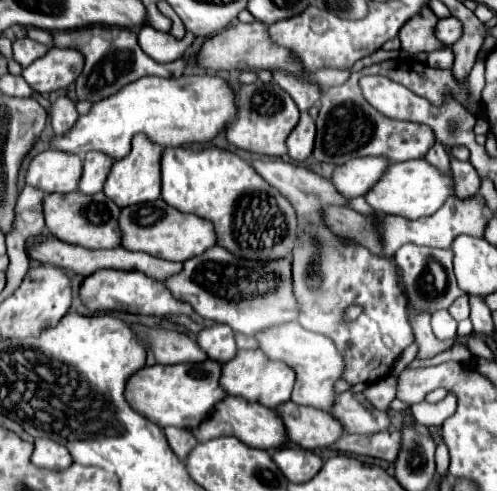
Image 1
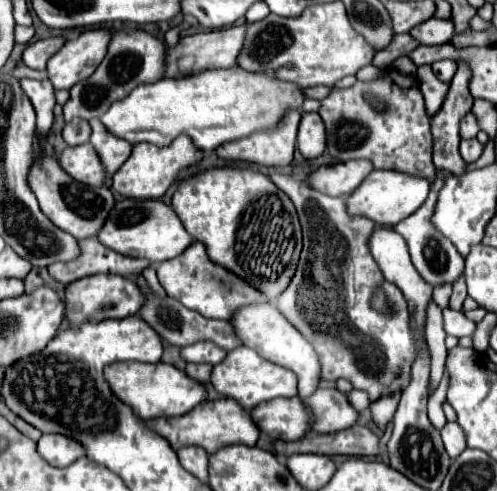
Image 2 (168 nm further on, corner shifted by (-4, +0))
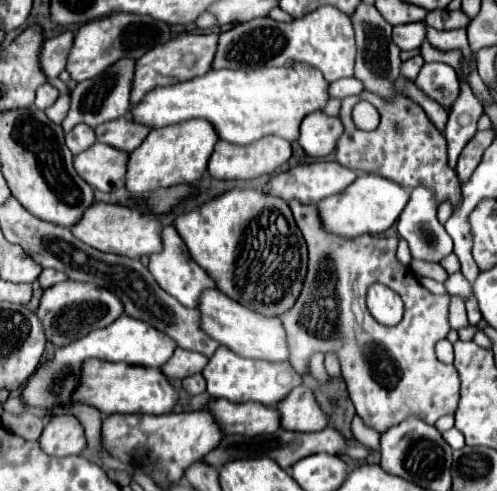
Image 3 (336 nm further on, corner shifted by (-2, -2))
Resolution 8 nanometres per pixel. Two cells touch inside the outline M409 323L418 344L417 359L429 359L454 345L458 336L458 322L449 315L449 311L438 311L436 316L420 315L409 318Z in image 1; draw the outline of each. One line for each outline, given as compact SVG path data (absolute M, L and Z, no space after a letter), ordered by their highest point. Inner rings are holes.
M438 311L436 316L430 317L432 332L438 340L454 341L458 336L458 322L449 315L449 311Z
M420 315L417 318L409 318L409 323L415 337L415 343L418 344L417 359L429 359L441 352L452 348L454 341L438 340L432 332L430 324L430 315Z

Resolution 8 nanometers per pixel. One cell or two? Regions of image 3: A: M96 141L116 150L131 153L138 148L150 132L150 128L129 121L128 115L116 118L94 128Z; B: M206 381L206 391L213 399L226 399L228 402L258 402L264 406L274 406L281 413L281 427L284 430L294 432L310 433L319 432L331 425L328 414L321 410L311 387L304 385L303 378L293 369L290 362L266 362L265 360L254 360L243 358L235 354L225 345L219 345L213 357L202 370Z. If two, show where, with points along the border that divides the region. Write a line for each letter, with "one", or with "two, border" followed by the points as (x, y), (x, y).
A: one
B: two, border (303, 385), (297, 385), (276, 407)

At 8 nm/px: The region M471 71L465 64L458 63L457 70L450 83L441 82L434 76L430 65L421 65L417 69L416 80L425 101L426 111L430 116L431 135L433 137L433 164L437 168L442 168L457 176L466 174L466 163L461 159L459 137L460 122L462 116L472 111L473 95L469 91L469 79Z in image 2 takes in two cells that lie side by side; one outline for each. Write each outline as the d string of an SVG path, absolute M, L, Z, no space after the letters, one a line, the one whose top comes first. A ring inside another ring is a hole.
M458 63L457 70L449 83L449 90L446 92L445 100L441 103L441 108L434 112L430 117L431 135L433 137L433 164L437 168L442 168L457 176L466 174L466 163L461 159L460 143L462 138L459 137L460 122L462 116L472 111L473 95L469 91L469 79L471 71L465 64Z
M430 65L418 67L416 80L418 80L419 87L422 89L428 116L431 117L434 112L437 112L438 108L441 108L441 103L445 100L446 92L449 90L449 83L438 80Z

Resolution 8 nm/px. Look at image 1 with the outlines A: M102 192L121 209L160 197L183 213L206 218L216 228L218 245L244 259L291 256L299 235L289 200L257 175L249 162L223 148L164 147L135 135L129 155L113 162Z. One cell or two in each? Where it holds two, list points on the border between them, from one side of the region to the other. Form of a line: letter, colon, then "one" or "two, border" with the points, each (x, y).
A: two, border (164, 147), (159, 158), (160, 196)

